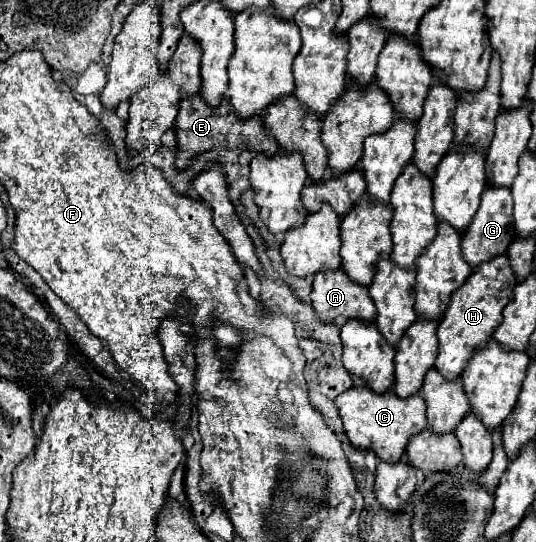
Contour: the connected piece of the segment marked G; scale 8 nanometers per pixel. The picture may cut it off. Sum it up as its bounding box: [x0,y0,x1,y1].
[463,186,515,268]

